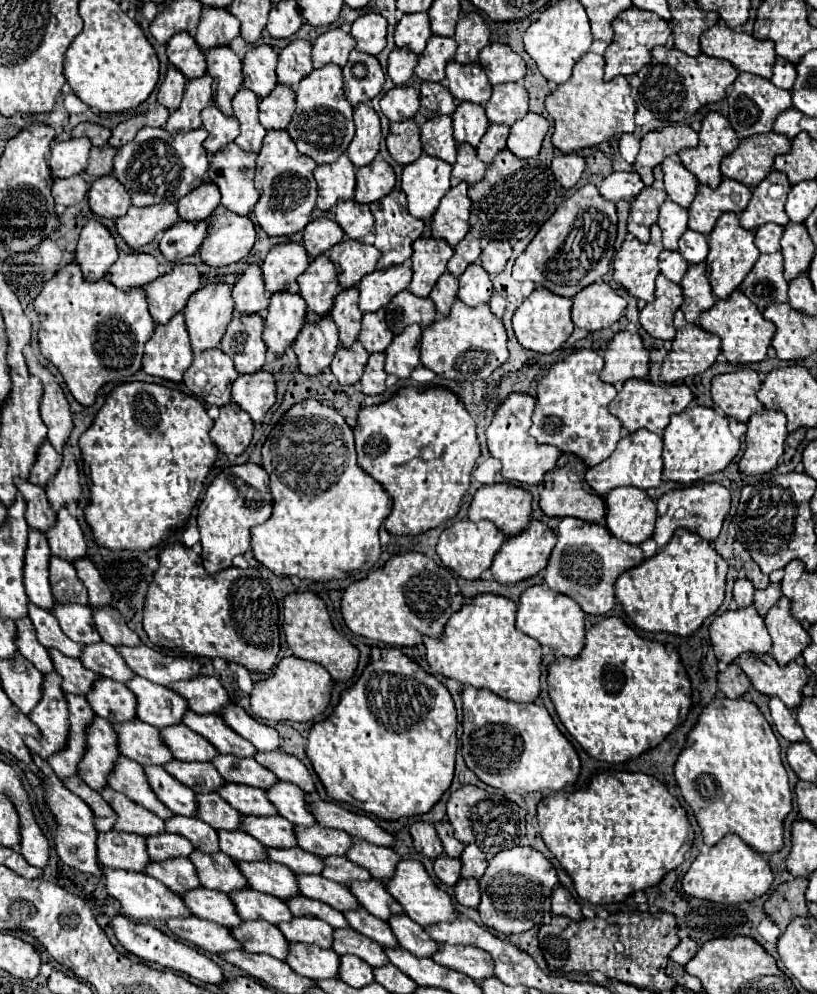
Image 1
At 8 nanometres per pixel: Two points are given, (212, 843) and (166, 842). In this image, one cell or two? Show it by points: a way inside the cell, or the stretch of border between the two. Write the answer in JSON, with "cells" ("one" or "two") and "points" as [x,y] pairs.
{"cells":"two","points":[[165,832],[178,834],[182,837],[186,837],[186,839],[190,840],[190,843],[195,848]]}

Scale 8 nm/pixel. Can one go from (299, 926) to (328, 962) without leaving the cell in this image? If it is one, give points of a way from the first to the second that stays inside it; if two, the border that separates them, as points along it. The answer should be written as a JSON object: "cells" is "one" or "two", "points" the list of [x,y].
{"cells":"two","points":[[289,943],[315,945],[319,948],[324,949],[332,948]]}

